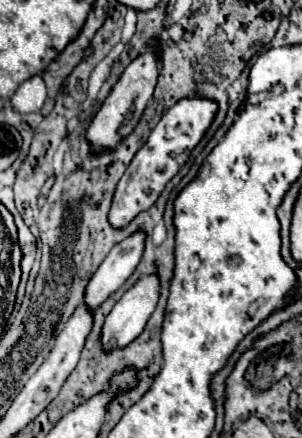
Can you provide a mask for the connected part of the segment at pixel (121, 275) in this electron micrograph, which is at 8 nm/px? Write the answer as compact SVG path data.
M136 232L124 242L116 244L106 256L106 260L92 274L92 280L84 290L84 304L88 304L88 308L92 310L104 304L104 300L108 300L108 296L112 296L134 272L134 268L140 262L142 250L144 250L142 232Z

